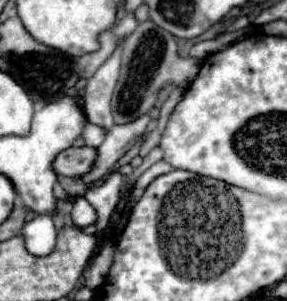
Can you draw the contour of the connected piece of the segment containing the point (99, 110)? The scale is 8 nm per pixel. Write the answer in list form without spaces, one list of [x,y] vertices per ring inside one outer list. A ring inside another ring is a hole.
[[[121,47],[97,69],[97,73],[89,79],[85,87],[85,103],[83,111],[89,123],[101,125],[103,129],[111,129],[113,115],[111,115],[111,95],[119,81],[119,63],[121,63]]]

